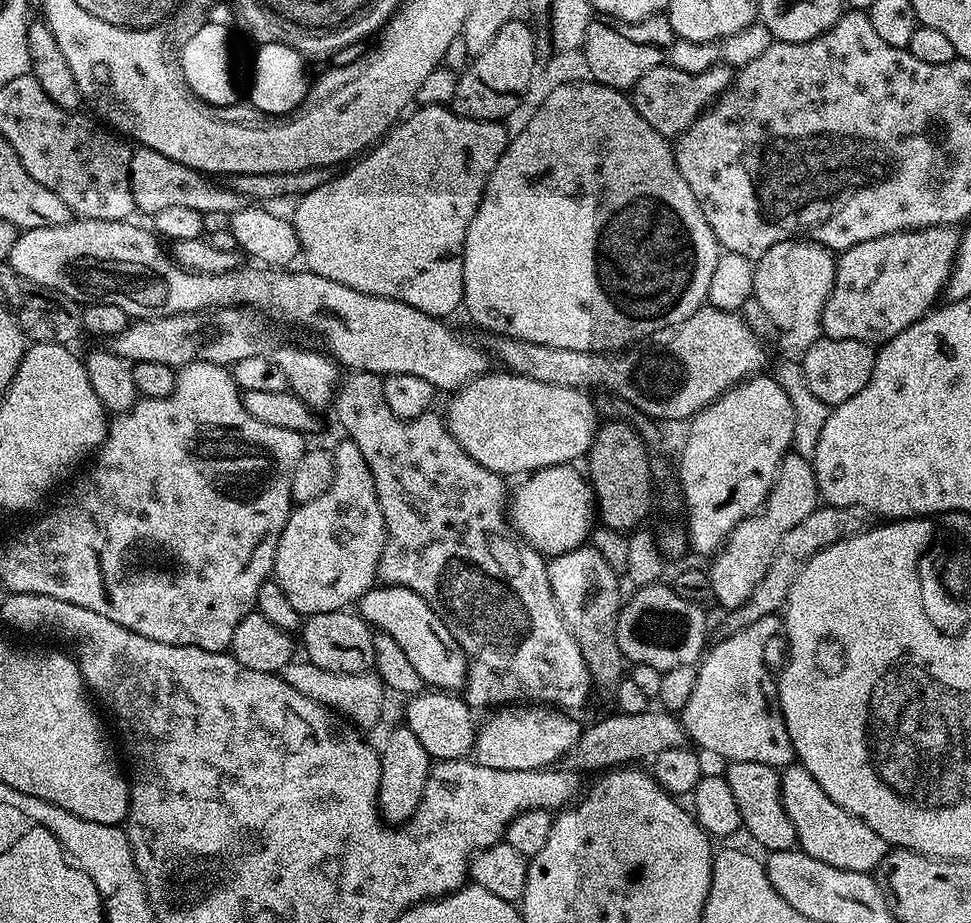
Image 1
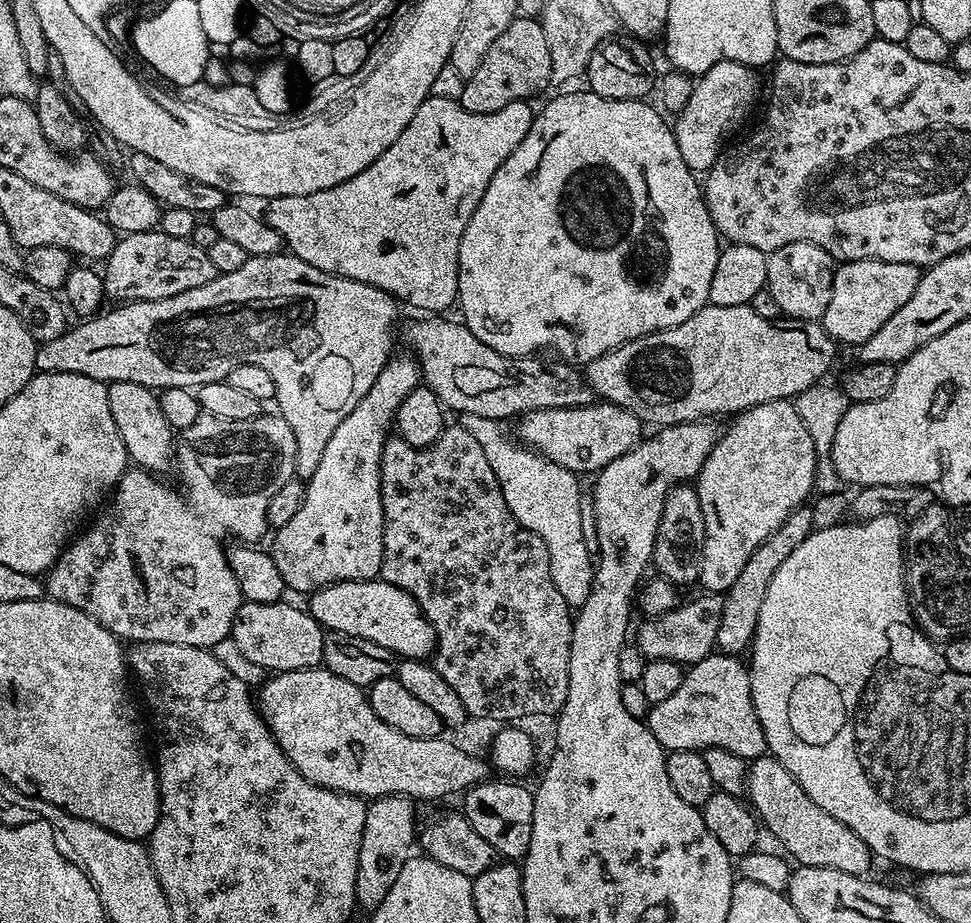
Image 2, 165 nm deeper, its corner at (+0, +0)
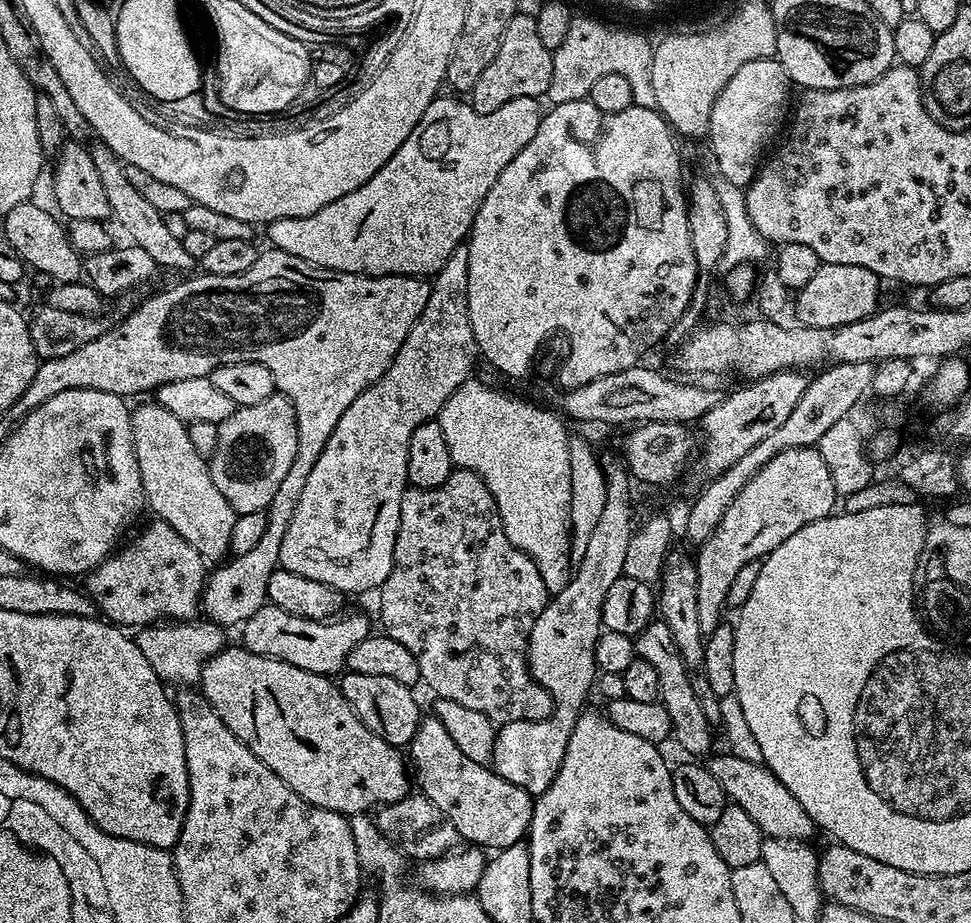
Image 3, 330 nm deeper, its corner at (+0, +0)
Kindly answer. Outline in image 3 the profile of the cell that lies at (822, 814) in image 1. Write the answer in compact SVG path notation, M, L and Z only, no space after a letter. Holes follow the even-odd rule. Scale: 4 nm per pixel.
M712 754L707 757L706 766L714 778L722 786L725 796L731 803L742 806L754 822L758 822L761 832L765 837L774 839L790 839L798 841L811 841L811 836L818 832L816 823L806 814L802 802L782 786L782 782L769 770L767 766L758 761L746 761L731 754L716 756Z

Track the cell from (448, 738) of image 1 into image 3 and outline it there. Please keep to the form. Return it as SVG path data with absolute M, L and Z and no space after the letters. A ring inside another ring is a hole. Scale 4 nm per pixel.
M345 671L339 677L340 693L350 702L354 714L362 718L362 722L374 734L378 734L386 742L397 746L411 745L412 739L422 719L420 704L409 685L394 682L394 678L382 678L374 674L358 674Z

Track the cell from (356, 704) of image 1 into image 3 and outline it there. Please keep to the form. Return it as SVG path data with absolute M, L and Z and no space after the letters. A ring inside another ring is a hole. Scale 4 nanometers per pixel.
M193 618L175 622L161 622L141 628L135 633L134 639L138 650L142 650L146 662L150 662L154 674L158 674L161 680L169 685L196 686L199 685L200 669L203 668L204 663L224 651L226 647L224 632L225 629L213 620Z

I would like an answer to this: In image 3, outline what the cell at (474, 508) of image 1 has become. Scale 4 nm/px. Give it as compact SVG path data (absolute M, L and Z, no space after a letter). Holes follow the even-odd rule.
M456 468L450 474L450 478L442 486L437 488L414 488L407 487L402 494L402 506L400 507L400 517L398 518L398 538L394 538L394 562L390 566L390 574L386 578L386 582L381 584L378 589L380 595L380 620L384 623L382 628L383 635L394 638L394 642L402 642L402 646L406 646L406 650L410 650L410 654L414 654L414 662L418 662L418 670L420 671L420 679L426 685L429 684L437 693L435 694L441 700L449 700L450 702L459 702L462 706L466 706L470 710L478 710L482 714L486 714L486 718L490 718L493 724L499 726L509 724L510 722L534 722L535 720L544 720L552 714L552 699L550 694L532 679L532 671L528 668L528 635L534 626L534 622L538 618L538 614L542 614L544 607L548 605L550 593L546 590L546 582L542 582L542 574L538 572L538 566L530 559L525 552L518 550L511 542L510 538L506 538L506 530L500 521L498 514L498 506L494 502L494 494L486 486L486 482L478 473L471 472L468 468Z

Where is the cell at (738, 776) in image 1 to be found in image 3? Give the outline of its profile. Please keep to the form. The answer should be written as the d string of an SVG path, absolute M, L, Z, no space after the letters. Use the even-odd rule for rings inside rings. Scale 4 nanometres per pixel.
M659 618L653 619L635 637L635 642L637 657L650 662L650 666L654 666L654 670L658 670L659 703L663 704L664 709L668 711L671 739L673 741L676 739L680 743L681 750L692 755L689 757L707 757L713 751L712 734L714 734L714 728L709 722L706 722L705 713L702 711L698 697L694 694L691 685L690 671L682 660L674 638L671 637L670 627Z

